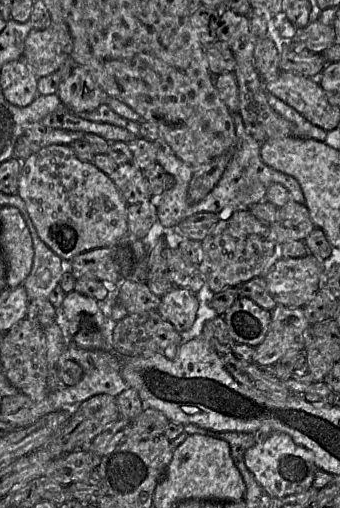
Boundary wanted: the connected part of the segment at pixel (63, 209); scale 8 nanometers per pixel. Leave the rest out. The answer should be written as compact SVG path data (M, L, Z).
M70 145L45 146L21 160L18 195L27 211L40 239L67 264L76 256L94 249L117 246L129 239L126 203L117 185L93 162L81 161Z

